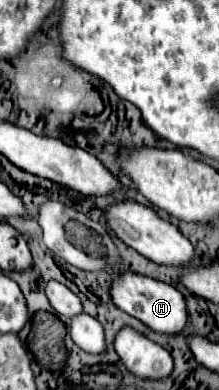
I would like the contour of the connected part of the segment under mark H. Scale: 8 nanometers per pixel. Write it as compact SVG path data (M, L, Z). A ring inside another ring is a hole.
M127 271L127 273L121 273L121 277L117 281L113 281L111 297L113 297L113 303L119 309L137 317L139 321L143 321L155 333L181 335L191 325L191 317L189 317L189 311L187 311L185 297L173 285L167 285L163 281L155 281L155 279Z

